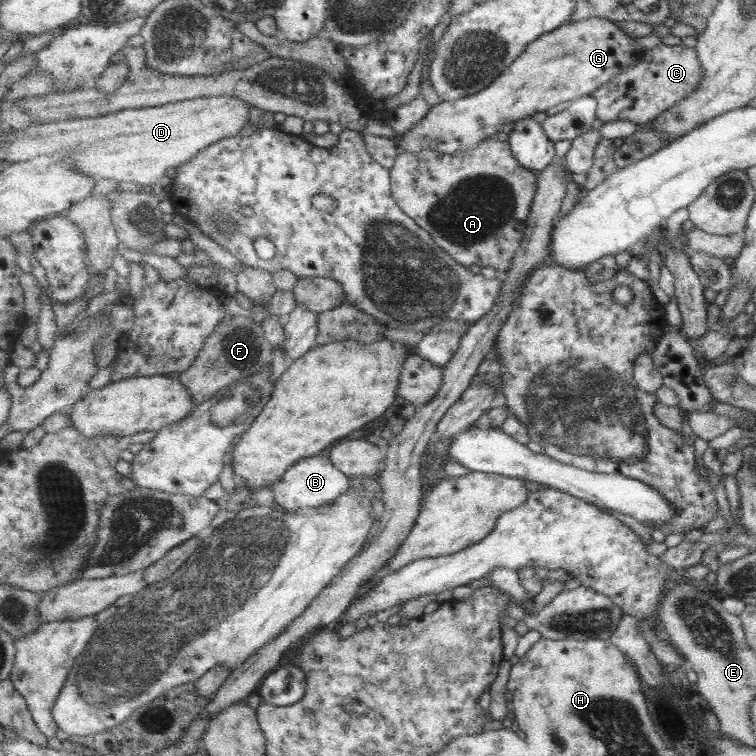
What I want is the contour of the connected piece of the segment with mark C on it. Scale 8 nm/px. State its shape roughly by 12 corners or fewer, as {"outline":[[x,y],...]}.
{"outline":[[645,49],[591,94],[604,123],[646,124],[698,90],[697,52]]}

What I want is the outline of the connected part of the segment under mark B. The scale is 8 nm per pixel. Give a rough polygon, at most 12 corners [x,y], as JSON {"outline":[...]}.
{"outline":[[330,454],[298,461],[272,486],[286,510],[310,511],[354,482]]}

